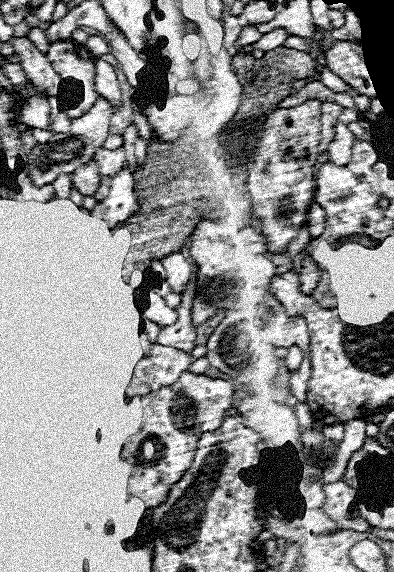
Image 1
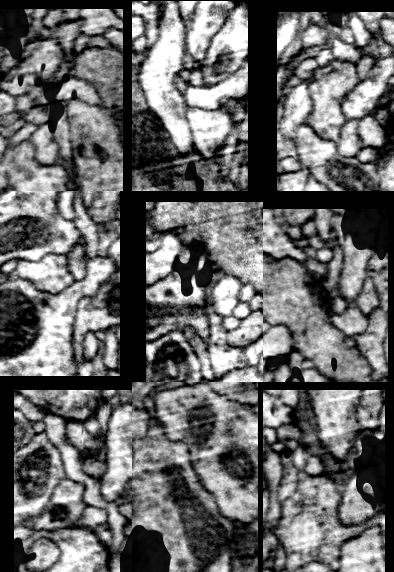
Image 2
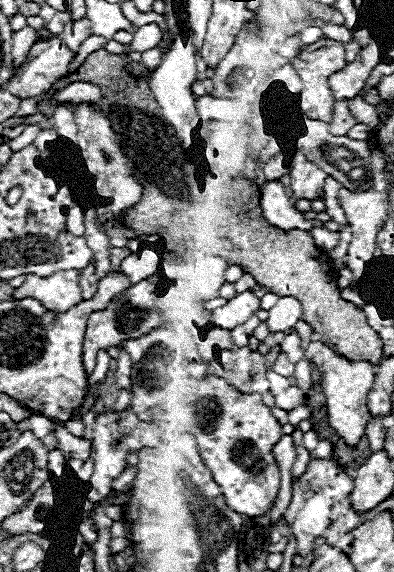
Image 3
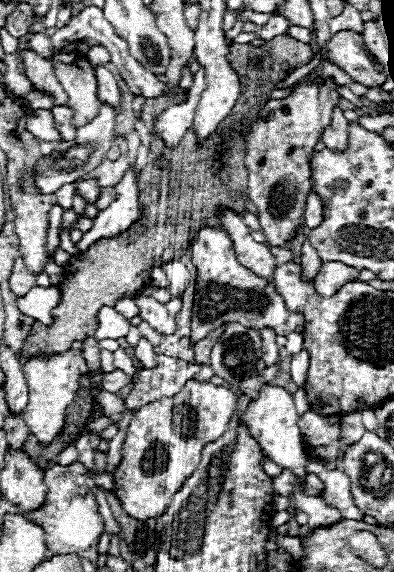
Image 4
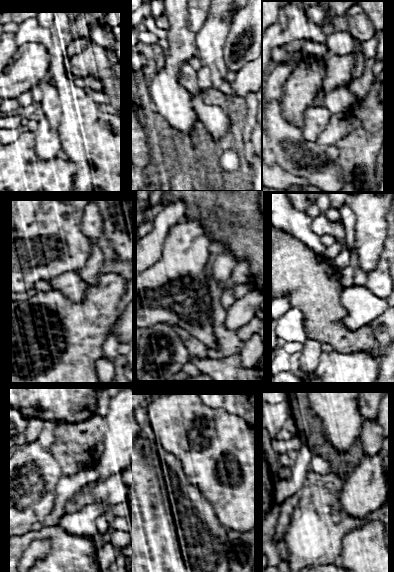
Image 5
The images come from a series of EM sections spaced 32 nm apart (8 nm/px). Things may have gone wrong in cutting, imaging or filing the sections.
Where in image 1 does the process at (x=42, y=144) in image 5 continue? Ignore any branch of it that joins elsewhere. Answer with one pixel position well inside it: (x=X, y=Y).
(x=339, y=151)

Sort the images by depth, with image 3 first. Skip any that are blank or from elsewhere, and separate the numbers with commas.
3, 2, 1, 4, 5

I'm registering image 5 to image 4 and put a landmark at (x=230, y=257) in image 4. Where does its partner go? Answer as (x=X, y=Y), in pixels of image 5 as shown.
(x=168, y=255)

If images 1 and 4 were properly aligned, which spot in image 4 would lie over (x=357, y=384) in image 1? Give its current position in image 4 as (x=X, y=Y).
(x=354, y=374)

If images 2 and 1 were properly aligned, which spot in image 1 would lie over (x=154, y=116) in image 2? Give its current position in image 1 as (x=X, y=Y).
(x=224, y=126)

